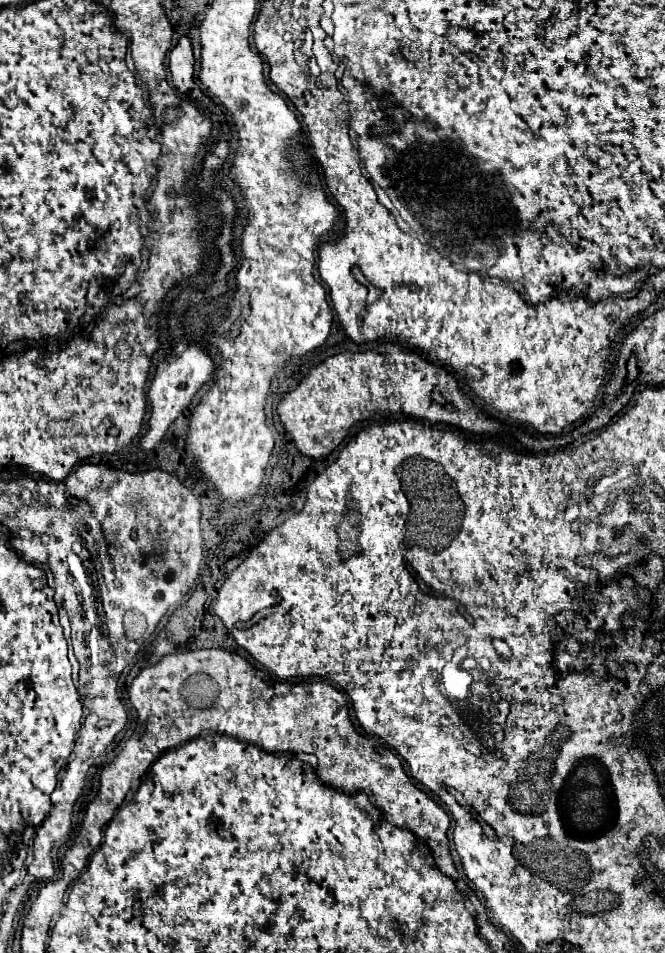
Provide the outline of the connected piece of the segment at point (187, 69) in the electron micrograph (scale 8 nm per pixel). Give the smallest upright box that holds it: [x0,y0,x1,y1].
[170,36,194,94]

